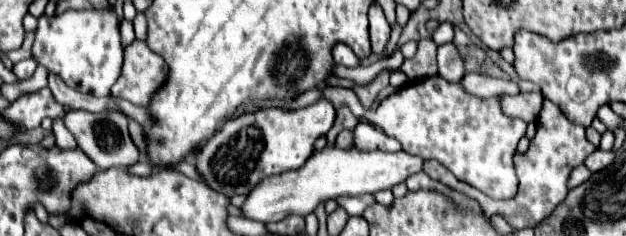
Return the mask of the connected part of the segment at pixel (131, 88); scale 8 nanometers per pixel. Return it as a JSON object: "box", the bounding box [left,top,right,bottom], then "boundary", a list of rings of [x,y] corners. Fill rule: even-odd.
{"box":[112,39,168,105],"boundary":[[[134,39],[124,49],[124,67],[120,79],[112,85],[112,95],[124,97],[134,105],[148,105],[150,95],[164,83],[168,75],[166,61],[154,53],[146,41]]]}

